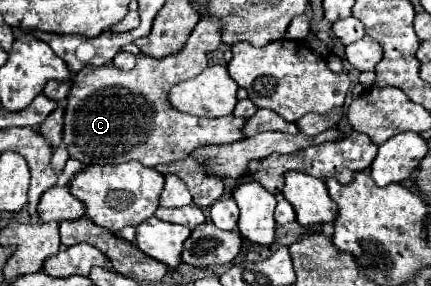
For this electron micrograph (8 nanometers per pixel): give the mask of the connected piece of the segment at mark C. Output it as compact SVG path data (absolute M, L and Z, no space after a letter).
M202 19L182 51L174 55L162 59L140 55L136 67L130 71L114 69L110 63L102 67L84 67L74 75L64 111L64 143L70 157L84 165L116 165L136 159L146 167L156 167L186 159L196 147L242 141L246 119L236 115L202 119L176 111L168 101L172 85L202 73L208 67L208 49L218 49L220 43L220 23L216 19Z

